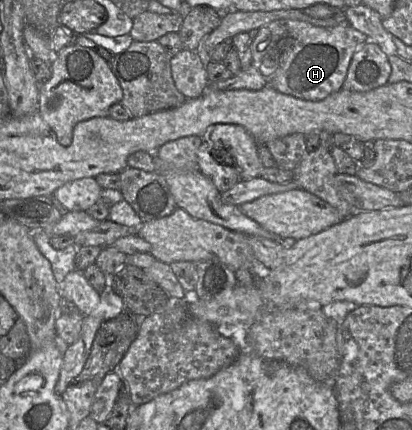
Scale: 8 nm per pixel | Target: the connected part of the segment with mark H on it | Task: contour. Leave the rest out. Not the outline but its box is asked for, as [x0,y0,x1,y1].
[252,20,369,101]

